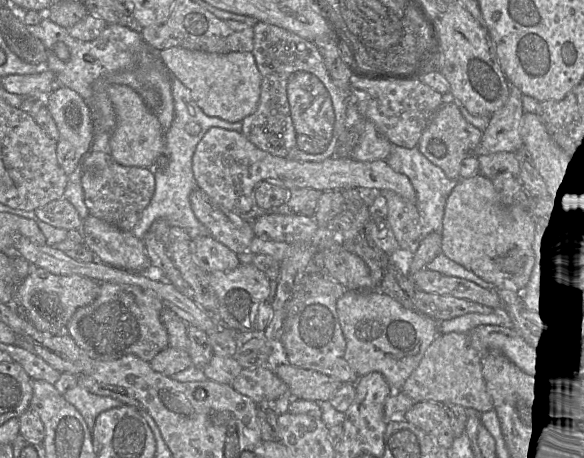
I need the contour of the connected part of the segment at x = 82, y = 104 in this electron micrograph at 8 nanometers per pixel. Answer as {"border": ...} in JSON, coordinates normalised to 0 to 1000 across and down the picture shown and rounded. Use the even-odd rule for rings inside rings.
{"border":[[[103,190],[79,210],[79,231],[87,247],[99,286],[98,345],[110,378],[118,384],[156,328],[161,303],[161,262],[149,221],[128,197]]]}

